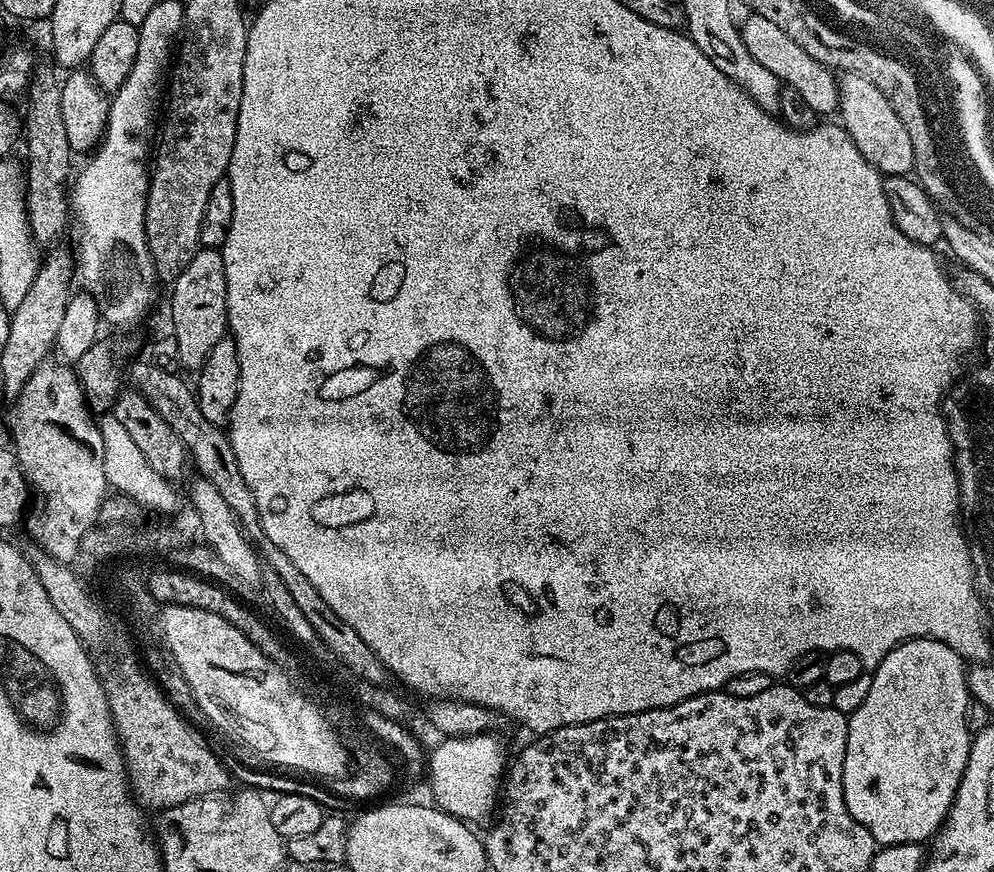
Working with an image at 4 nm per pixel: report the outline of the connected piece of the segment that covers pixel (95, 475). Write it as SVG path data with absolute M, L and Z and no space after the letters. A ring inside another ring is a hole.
M64 362L52 363L40 364L38 370L30 374L20 395L15 397L16 417L11 417L10 420L10 444L20 467L24 469L24 477L28 479L31 491L40 495L37 500L35 497L26 516L28 536L33 540L31 543L35 547L44 549L58 560L72 556L76 540L97 523L105 499L109 495L110 485L106 478L104 439L100 433L100 424L92 421L94 416L88 401L84 399L84 387L80 384L77 369Z

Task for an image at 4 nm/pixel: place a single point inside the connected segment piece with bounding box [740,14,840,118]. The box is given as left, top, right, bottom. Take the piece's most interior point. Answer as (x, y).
(771, 47)

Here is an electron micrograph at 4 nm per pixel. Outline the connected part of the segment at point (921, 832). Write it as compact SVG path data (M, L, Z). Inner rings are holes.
M923 636L917 640L903 640L882 662L877 664L871 673L870 691L858 706L848 716L848 729L846 730L846 762L842 762L842 794L846 802L846 810L855 818L857 824L866 826L876 840L877 845L889 844L924 844L931 841L936 833L944 827L944 820L948 817L950 806L956 797L958 786L962 782L962 774L966 770L966 762L970 758L973 733L968 731L968 668L963 656L960 656L950 646L940 640L931 640Z

